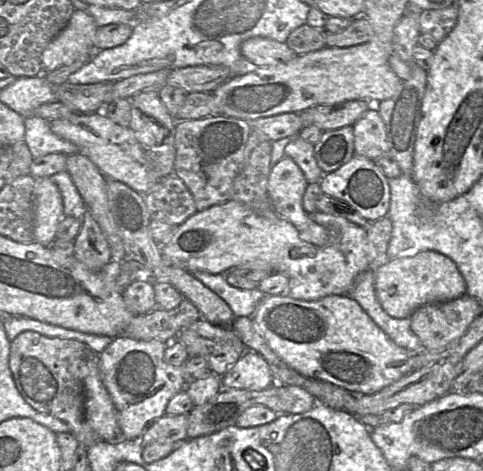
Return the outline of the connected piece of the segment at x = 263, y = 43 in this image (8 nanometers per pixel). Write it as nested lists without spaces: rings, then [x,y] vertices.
[[[264,37],[245,40],[241,44],[241,54],[257,67],[286,63],[297,55],[286,42]]]

